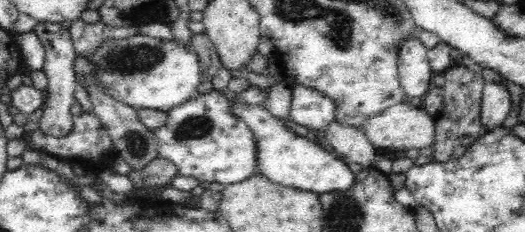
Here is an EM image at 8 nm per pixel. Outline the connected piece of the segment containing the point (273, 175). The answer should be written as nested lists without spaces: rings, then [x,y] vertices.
[[[234,99],[230,102],[232,113],[240,117],[252,129],[257,139],[256,173],[265,176],[274,184],[284,184],[290,188],[300,188],[319,195],[325,192],[345,191],[353,186],[356,176],[348,163],[328,147],[302,137],[290,129],[283,119],[272,115],[262,105],[244,104]]]

